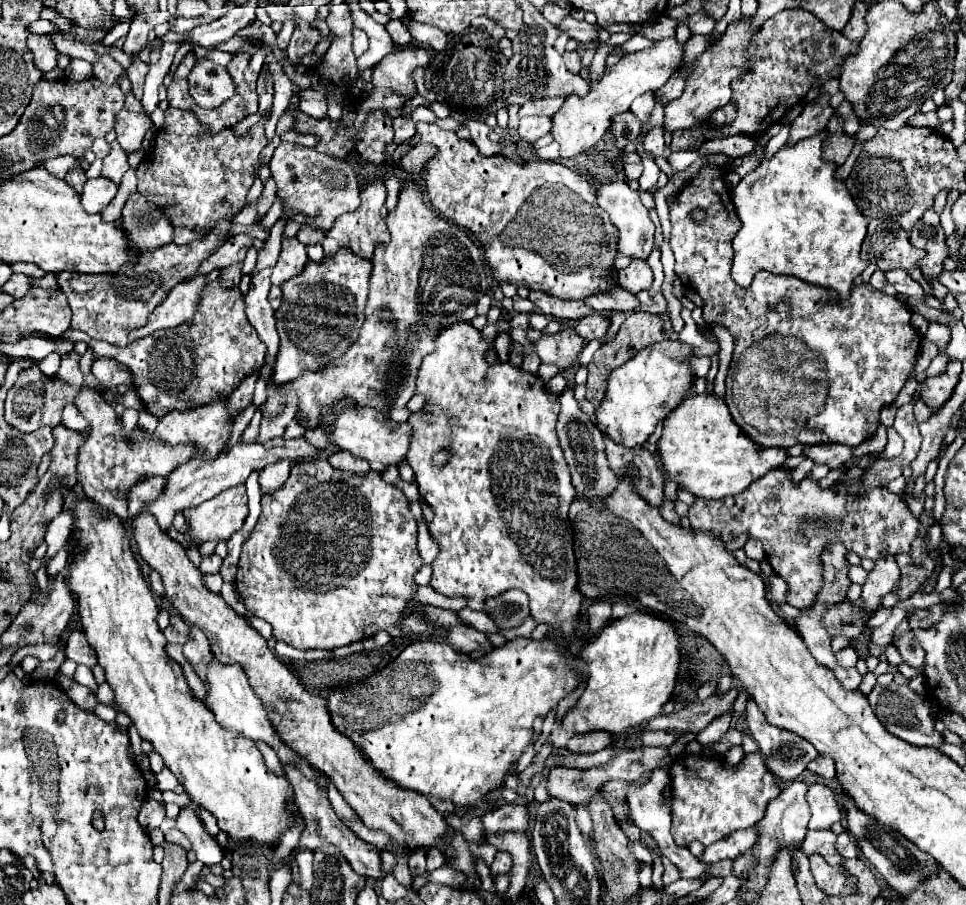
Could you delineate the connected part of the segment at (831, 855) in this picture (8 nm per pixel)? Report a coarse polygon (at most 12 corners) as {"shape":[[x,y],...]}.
{"shape":[[807,830],[801,848],[819,852],[831,866],[845,858],[837,852],[833,830]]}

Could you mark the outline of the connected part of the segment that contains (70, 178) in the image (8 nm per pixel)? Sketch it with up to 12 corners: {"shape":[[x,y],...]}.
{"shape":[[71,170],[65,180],[77,190],[83,190],[85,172]]}

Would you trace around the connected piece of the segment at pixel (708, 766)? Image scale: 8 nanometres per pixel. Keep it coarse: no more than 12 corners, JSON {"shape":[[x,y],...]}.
{"shape":[[757,752],[741,768],[681,754],[673,838],[709,846],[765,816],[779,784]]}

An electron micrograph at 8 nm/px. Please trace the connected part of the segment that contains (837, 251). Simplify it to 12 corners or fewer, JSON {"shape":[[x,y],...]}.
{"shape":[[827,130],[731,188],[733,280],[791,274],[847,298],[867,216]]}

